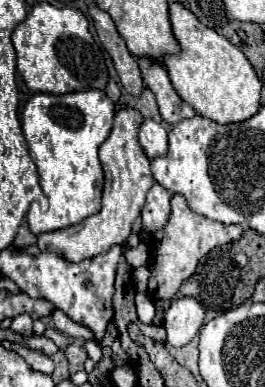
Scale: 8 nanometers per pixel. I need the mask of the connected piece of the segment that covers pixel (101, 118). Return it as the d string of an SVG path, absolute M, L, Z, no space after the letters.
M100 89L74 91L60 97L34 93L30 97L22 111L22 131L38 167L40 187L48 199L46 211L34 205L26 213L28 227L34 235L70 227L100 211L104 177L98 147L108 137L112 119L114 103Z

